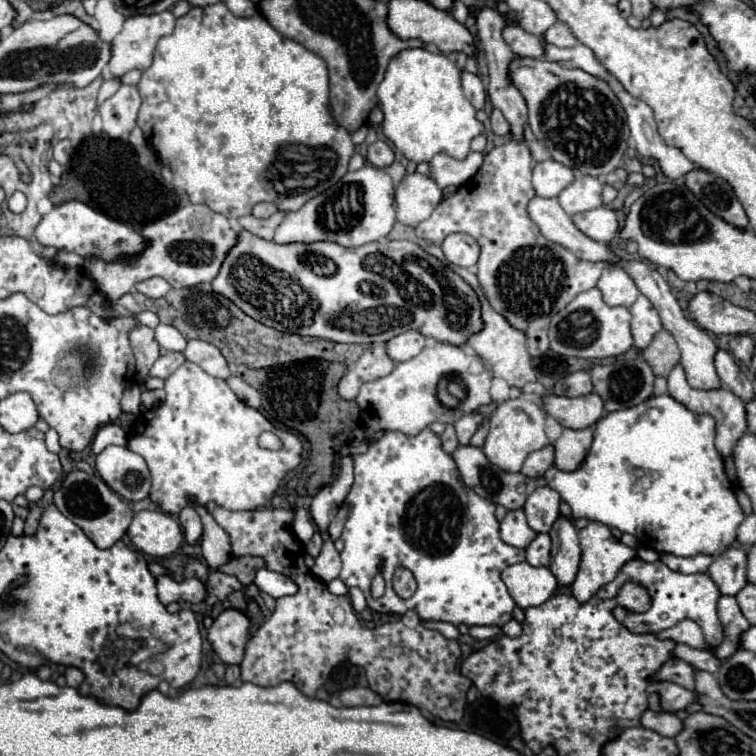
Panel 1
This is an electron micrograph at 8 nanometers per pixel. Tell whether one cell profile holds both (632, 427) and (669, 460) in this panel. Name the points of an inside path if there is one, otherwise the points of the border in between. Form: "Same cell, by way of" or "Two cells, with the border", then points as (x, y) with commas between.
Same cell, by way of (654, 458)

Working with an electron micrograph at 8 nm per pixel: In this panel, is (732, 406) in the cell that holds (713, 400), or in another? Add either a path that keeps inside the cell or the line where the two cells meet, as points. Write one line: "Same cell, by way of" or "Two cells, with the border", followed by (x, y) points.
Same cell, by way of (724, 395)

